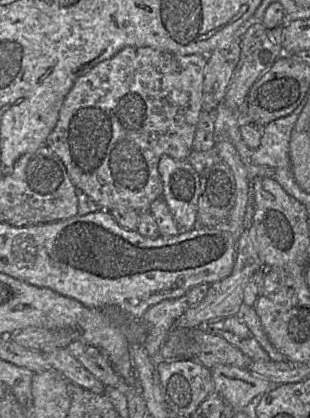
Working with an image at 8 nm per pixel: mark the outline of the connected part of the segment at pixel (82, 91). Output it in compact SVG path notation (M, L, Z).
M127 46L77 78L46 141L65 165L76 188L82 189L104 210L125 207L149 211L154 200L163 198L159 160L164 154L187 160L193 150L202 110L205 65L206 58L201 54L177 55L151 47Z

